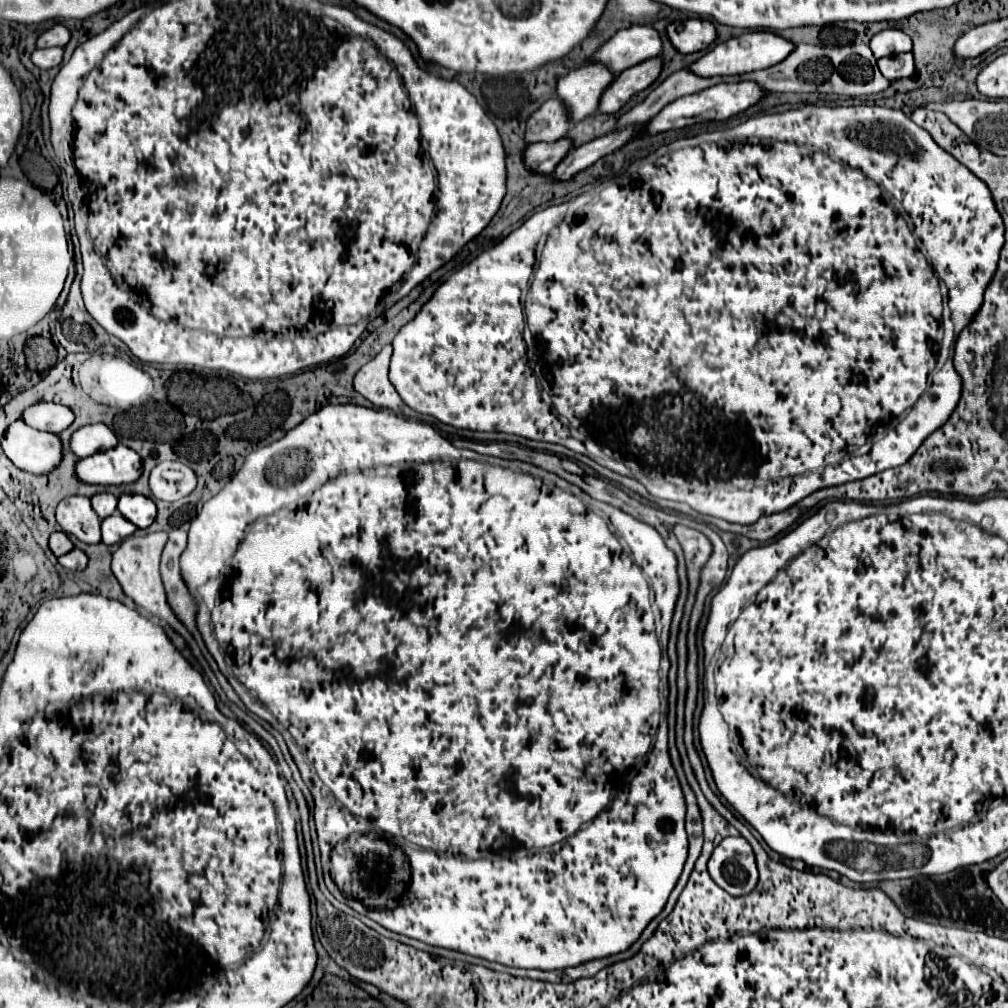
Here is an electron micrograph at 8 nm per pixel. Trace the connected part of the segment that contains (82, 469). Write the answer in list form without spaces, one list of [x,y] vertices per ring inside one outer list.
[[[119,443],[109,451],[81,459],[77,463],[77,477],[85,483],[125,485],[135,483],[141,477],[141,467],[141,457]]]

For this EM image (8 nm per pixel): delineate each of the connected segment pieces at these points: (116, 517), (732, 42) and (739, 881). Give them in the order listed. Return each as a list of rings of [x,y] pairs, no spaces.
[[[115,511],[113,515],[109,515],[103,523],[101,523],[101,535],[103,535],[103,543],[105,545],[115,545],[121,543],[125,537],[133,535],[137,531],[137,527],[133,523],[129,523],[119,511]]]
[[[751,31],[751,33],[743,33],[739,37],[733,37],[725,43],[715,45],[713,51],[709,51],[707,55],[703,55],[699,61],[695,61],[691,65],[691,71],[701,75],[701,77],[713,77],[713,75],[741,75],[741,73],[749,73],[749,71],[757,71],[757,69],[767,69],[773,67],[777,63],[781,63],[781,59],[789,57],[793,53],[795,45],[787,39],[783,39],[777,33],[769,33],[769,31]]]
[[[725,837],[709,859],[711,879],[731,895],[747,895],[757,885],[757,865],[743,837]]]

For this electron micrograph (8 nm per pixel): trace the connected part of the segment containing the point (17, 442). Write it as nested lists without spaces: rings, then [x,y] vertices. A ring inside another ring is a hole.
[[[23,419],[13,421],[3,435],[3,451],[21,471],[47,475],[57,469],[63,459],[63,443],[59,435],[31,429]]]

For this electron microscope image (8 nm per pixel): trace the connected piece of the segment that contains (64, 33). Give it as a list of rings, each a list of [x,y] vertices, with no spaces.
[[[53,25],[41,37],[37,39],[37,49],[47,49],[47,47],[65,47],[71,39],[71,33],[63,25]]]

